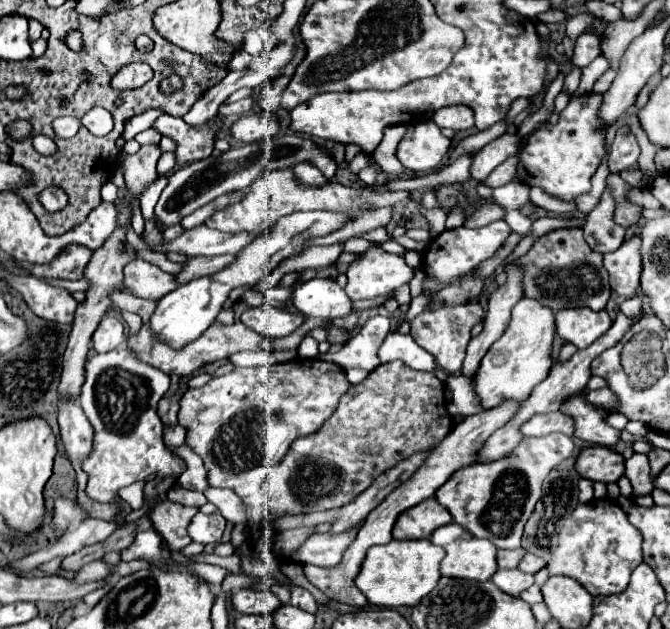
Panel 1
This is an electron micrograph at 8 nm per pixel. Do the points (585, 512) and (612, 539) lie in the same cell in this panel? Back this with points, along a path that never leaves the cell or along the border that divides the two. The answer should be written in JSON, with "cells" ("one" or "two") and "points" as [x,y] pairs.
{"cells":"one","points":[[617,529]]}

